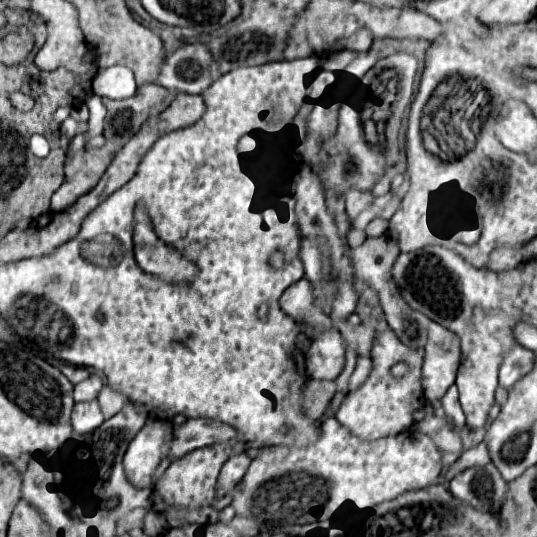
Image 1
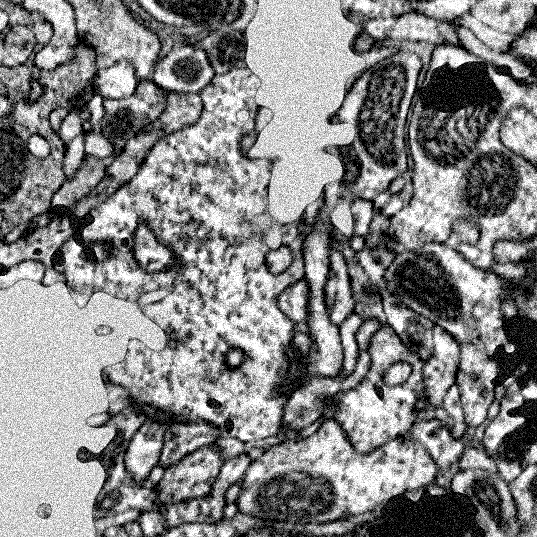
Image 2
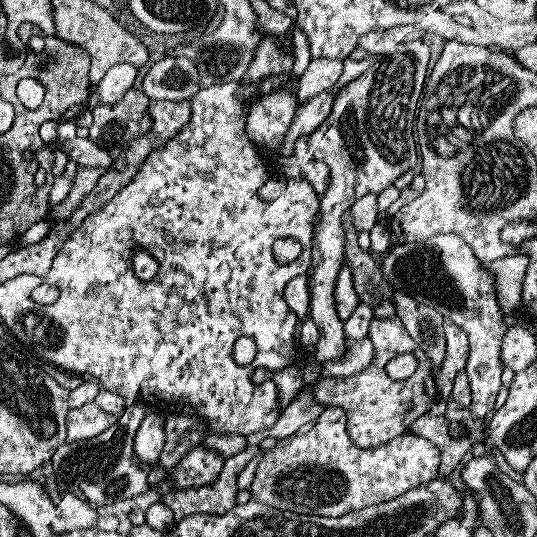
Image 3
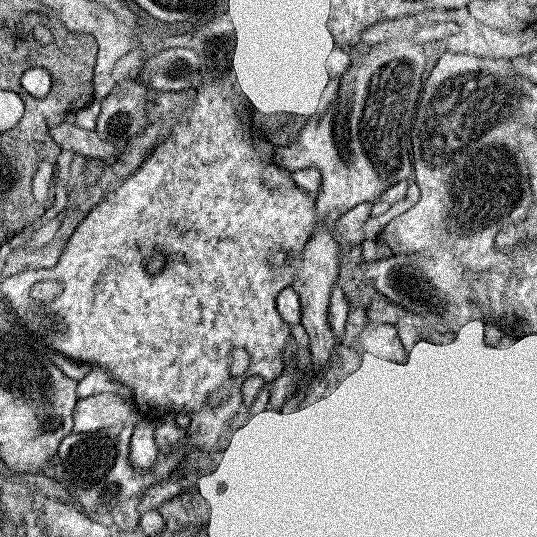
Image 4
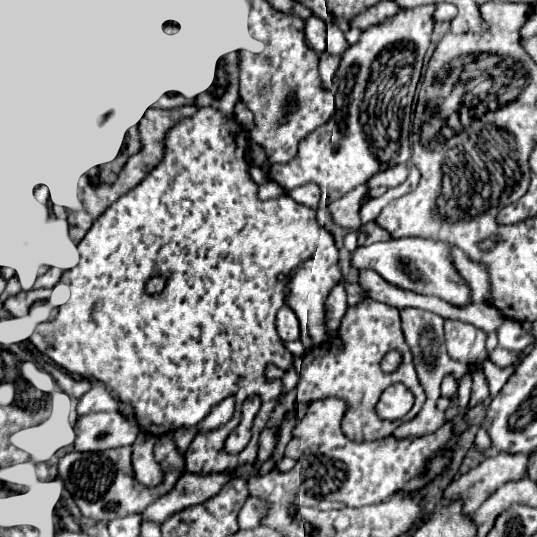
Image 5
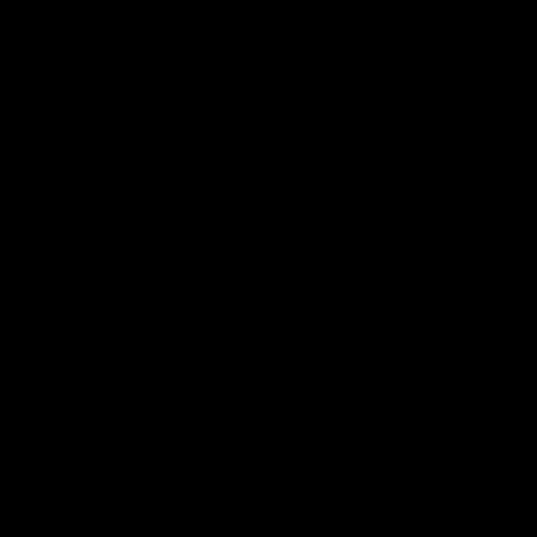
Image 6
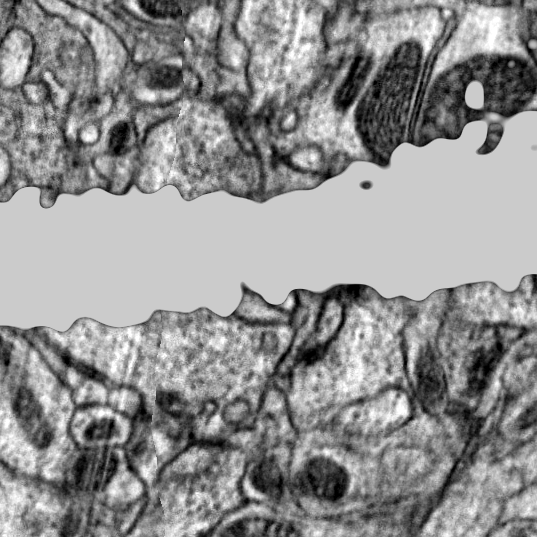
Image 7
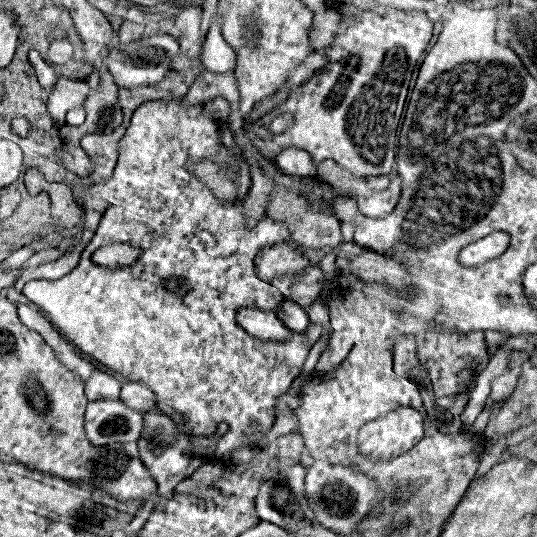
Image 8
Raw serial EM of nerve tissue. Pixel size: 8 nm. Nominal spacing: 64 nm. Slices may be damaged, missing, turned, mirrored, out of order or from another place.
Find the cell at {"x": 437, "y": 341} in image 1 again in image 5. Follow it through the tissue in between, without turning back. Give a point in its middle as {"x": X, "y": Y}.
{"x": 467, "y": 343}

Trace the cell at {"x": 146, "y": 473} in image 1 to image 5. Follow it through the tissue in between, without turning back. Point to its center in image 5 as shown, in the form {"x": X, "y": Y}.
{"x": 149, "y": 473}

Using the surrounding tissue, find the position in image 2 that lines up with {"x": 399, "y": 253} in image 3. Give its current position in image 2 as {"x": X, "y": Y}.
{"x": 392, "y": 262}

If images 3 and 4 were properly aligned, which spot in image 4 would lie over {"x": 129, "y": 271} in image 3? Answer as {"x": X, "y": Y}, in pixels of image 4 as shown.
{"x": 136, "y": 262}

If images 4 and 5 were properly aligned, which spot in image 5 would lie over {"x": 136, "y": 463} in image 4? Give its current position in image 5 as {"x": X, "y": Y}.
{"x": 136, "y": 481}

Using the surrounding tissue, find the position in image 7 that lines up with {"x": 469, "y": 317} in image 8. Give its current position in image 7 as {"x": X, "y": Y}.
{"x": 482, "y": 313}

